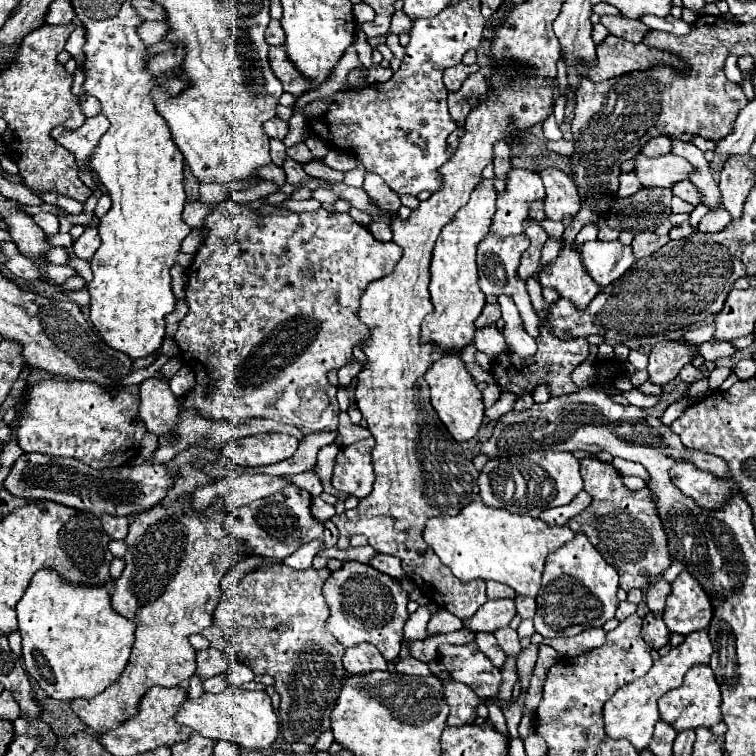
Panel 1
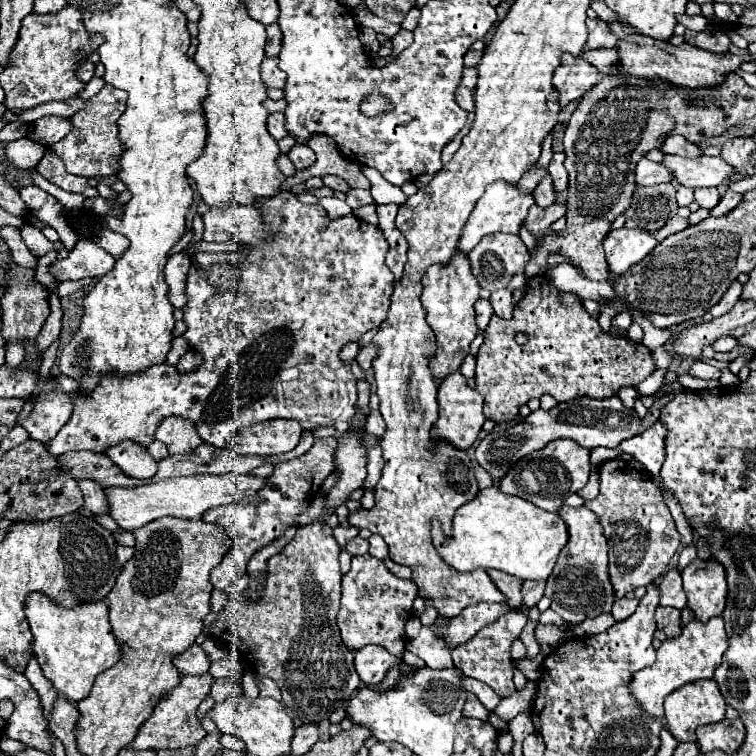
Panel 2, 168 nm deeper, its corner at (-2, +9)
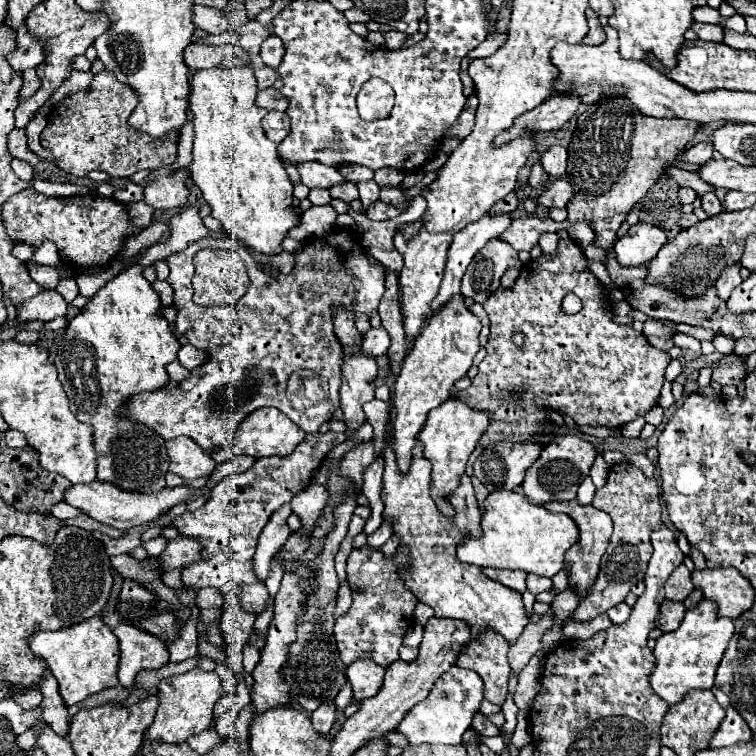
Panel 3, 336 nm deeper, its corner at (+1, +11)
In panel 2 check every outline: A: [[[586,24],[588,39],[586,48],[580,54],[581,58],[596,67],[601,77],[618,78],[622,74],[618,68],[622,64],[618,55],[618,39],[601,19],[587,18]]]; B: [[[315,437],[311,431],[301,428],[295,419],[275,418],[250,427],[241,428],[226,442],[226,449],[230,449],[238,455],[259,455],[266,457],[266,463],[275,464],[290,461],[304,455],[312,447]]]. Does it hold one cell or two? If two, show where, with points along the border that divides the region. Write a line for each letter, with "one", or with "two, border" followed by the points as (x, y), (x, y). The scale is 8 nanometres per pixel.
A: two, border (586, 48), (602, 47), (617, 48)
B: two, border (304, 430), (300, 435), (299, 441), (291, 450), (280, 454), (269, 454), (266, 457)

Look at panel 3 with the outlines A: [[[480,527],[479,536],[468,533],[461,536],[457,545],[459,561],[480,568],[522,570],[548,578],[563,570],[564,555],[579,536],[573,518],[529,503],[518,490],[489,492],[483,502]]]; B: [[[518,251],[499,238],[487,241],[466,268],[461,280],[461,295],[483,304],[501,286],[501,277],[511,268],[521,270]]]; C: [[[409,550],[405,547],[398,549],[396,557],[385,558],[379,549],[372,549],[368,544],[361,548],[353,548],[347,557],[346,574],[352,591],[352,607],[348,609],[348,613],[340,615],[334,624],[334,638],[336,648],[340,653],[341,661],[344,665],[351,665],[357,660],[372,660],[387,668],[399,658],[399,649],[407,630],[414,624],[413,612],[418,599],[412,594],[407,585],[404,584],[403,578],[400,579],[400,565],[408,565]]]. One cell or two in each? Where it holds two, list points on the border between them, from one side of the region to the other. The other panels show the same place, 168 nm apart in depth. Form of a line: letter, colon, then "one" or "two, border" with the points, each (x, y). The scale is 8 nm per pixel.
A: one
B: one
C: one

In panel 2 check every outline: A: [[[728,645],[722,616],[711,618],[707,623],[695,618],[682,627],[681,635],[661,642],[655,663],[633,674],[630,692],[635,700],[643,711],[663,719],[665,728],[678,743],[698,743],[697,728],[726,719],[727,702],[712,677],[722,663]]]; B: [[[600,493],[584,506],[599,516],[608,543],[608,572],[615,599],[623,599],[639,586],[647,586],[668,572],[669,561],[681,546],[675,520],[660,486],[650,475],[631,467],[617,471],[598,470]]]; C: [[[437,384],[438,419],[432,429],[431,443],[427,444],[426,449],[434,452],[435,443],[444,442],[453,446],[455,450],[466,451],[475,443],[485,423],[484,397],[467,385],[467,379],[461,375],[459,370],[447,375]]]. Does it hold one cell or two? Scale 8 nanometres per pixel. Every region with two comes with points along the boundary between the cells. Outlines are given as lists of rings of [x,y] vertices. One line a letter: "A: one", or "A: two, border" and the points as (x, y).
A: two, border (711, 679), (703, 678), (700, 681), (688, 682), (673, 690), (663, 701), (663, 718)
B: one
C: one

